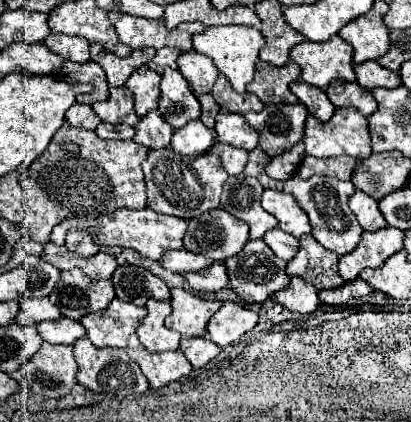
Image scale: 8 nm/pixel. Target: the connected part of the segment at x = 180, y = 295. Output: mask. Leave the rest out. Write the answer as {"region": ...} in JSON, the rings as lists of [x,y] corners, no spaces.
{"region":[[[184,289],[170,291],[172,313],[166,317],[166,327],[178,331],[182,337],[204,337],[206,323],[222,307],[218,299],[202,299]]]}

